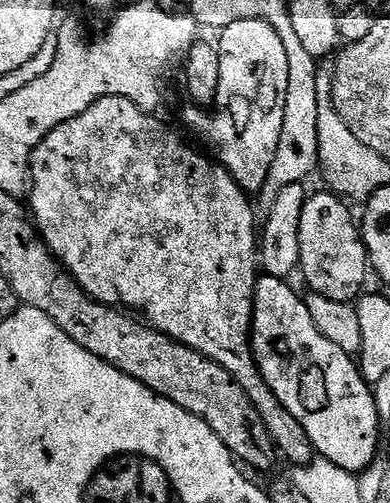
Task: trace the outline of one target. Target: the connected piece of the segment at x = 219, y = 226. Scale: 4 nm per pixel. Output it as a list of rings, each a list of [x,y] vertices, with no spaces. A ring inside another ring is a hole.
[[[111,94],[90,104],[90,108],[74,116],[74,120],[66,120],[66,124],[58,124],[58,128],[54,128],[54,132],[50,132],[32,153],[30,217],[35,222],[45,244],[52,249],[52,255],[94,301],[107,306],[127,308],[132,312],[144,310],[143,317],[161,334],[168,334],[175,342],[181,342],[182,345],[197,350],[202,356],[214,360],[214,364],[226,368],[226,372],[230,372],[230,376],[239,384],[242,392],[250,396],[250,404],[258,408],[258,416],[262,416],[262,424],[266,424],[266,432],[270,432],[279,457],[283,461],[285,458],[286,461],[292,462],[293,467],[310,464],[313,458],[317,457],[317,452],[310,436],[306,436],[306,428],[302,428],[302,424],[298,424],[298,420],[290,416],[287,408],[280,403],[278,396],[274,396],[270,384],[266,384],[258,368],[252,351],[252,313],[258,281],[258,218],[256,222],[252,202],[248,199],[251,197],[237,184],[234,176],[230,176],[228,169],[209,157],[207,153],[206,155],[199,154],[194,147],[187,146],[166,123],[159,122],[156,117],[155,113],[143,110],[139,101],[122,94]]]

